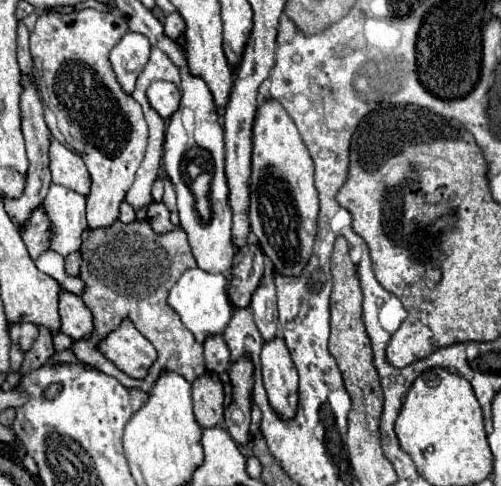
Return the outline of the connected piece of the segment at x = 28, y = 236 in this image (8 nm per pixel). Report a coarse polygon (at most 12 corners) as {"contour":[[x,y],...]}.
{"contour":[[35,209],[21,237],[33,259],[49,249],[47,215]]}

